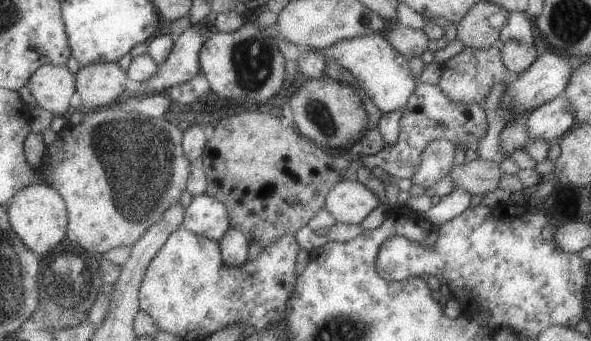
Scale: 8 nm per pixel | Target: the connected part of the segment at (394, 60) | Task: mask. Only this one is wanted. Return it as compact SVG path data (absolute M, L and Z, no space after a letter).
M383 34L348 38L348 40L334 42L332 46L326 46L324 50L317 50L317 52L323 55L325 62L334 60L336 64L348 70L355 77L357 86L382 114L394 112L405 106L418 83L410 74L407 58L404 58L396 48L392 48L392 44L388 44Z

